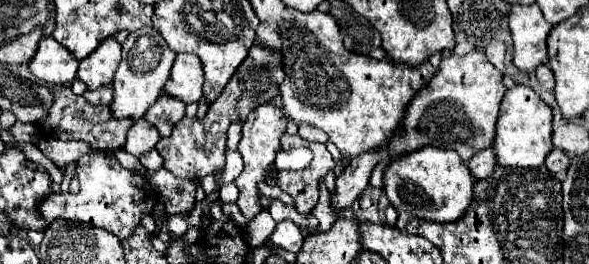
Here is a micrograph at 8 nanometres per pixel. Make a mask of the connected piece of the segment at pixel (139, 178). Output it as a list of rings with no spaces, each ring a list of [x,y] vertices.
[[[84,155],[78,159],[76,173],[80,179],[80,193],[52,193],[48,199],[44,199],[40,211],[46,221],[68,219],[90,223],[92,227],[106,229],[114,233],[120,241],[124,241],[134,233],[134,227],[140,225],[140,219],[152,213],[152,207],[158,203],[158,197],[148,180],[142,175],[124,169],[114,157]]]

